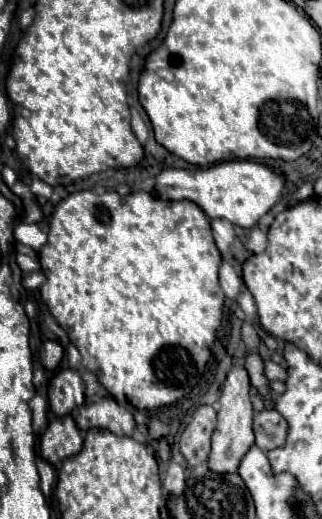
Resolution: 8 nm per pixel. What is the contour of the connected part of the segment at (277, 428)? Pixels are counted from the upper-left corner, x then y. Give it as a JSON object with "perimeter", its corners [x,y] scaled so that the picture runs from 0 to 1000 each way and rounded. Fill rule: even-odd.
{"perimeter":[[[817,790],[792,802],[792,855],[835,871],[885,859],[885,844],[898,832],[898,817],[885,825],[885,805],[860,790]]]}

